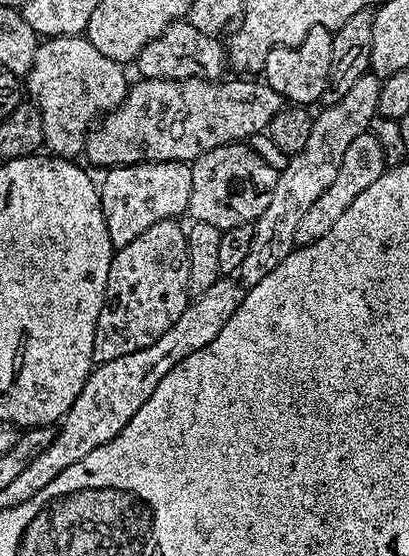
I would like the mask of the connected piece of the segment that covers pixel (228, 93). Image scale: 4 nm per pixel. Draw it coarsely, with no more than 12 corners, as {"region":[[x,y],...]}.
{"region":[[138,78],[84,136],[100,169],[264,132],[264,81]]}

